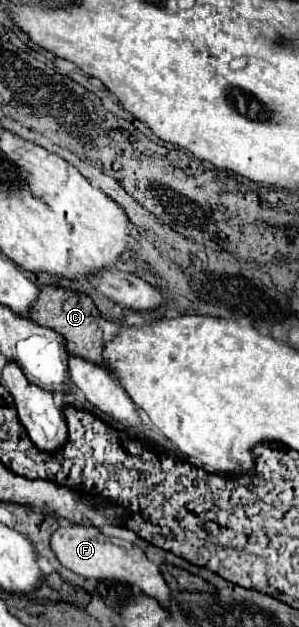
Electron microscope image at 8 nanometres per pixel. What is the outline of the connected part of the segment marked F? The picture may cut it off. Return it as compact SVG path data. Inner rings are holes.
M67 525L67 527L59 527L51 535L51 549L67 569L71 569L73 573L85 579L125 581L137 591L155 597L163 607L169 607L169 587L159 571L159 565L151 563L145 551L129 541L107 537L93 525Z

